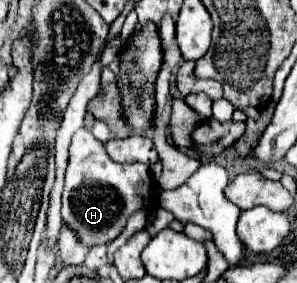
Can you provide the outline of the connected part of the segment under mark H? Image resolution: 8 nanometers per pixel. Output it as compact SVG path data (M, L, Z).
M79 128L69 146L69 166L65 172L65 188L63 188L63 208L61 216L65 224L71 224L79 232L79 238L87 246L107 244L115 240L127 218L141 208L151 210L157 202L159 186L149 174L145 164L115 164L105 152L103 144L85 128Z

